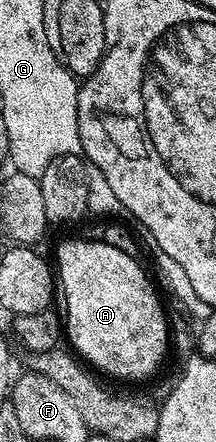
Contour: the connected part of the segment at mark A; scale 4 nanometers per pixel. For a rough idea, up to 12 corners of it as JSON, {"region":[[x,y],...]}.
{"region":[[57,246],[63,326],[94,371],[151,377],[169,350],[138,259]]}

